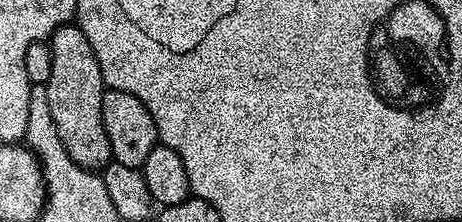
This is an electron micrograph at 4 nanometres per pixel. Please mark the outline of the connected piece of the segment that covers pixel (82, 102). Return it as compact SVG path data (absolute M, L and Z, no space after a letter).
M69 22L61 26L50 37L50 47L54 58L54 70L47 82L50 115L54 118L54 126L58 130L58 138L62 138L62 146L66 146L66 154L78 166L93 170L103 169L112 160L110 138L106 138L106 126L102 126L102 98L106 85L102 78L102 70L98 66L98 58L94 58L94 50L75 23Z

